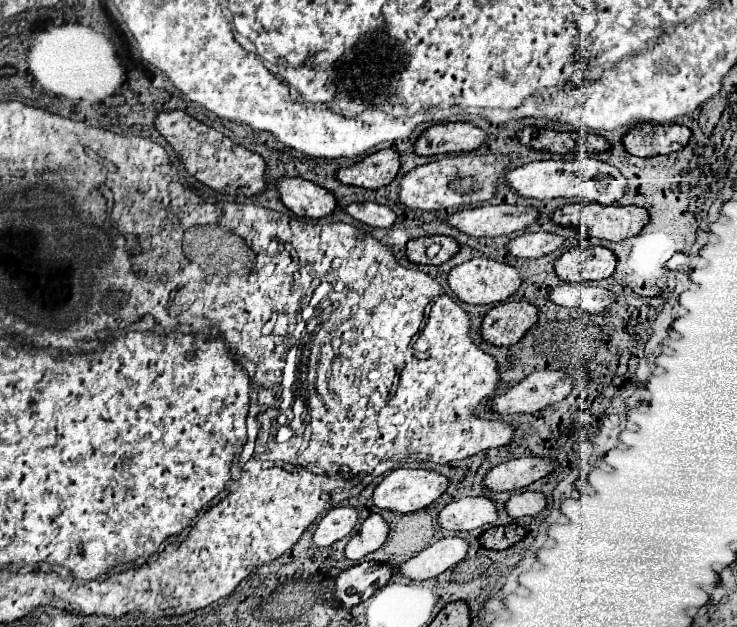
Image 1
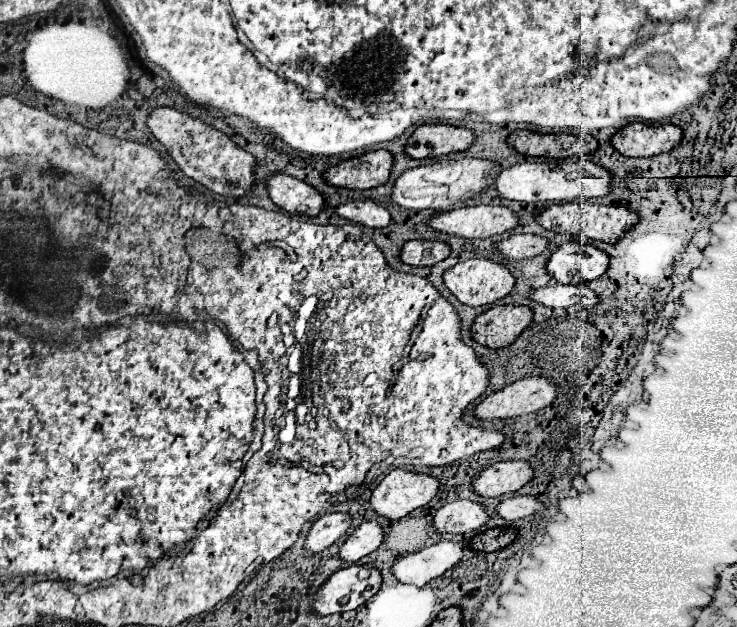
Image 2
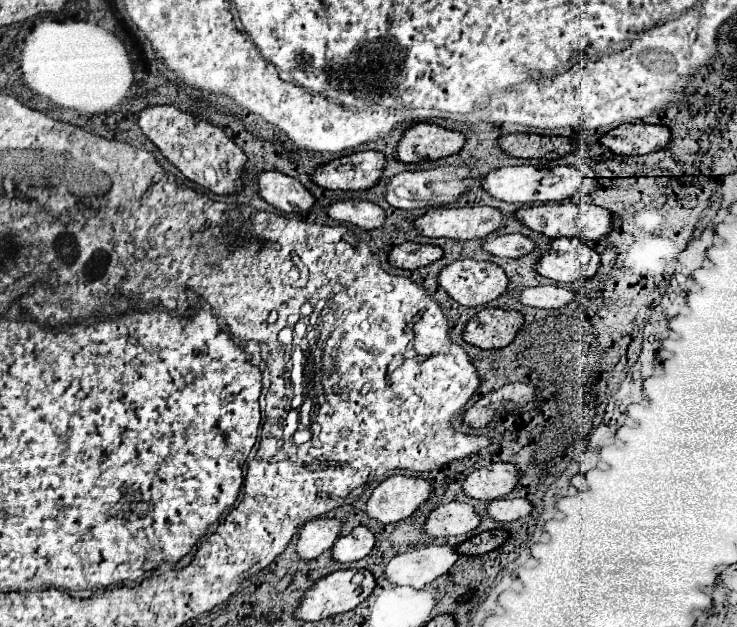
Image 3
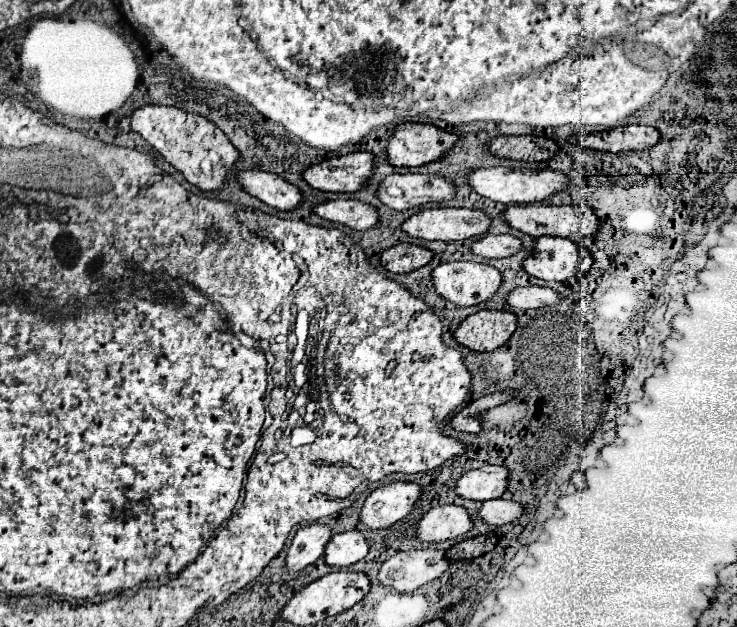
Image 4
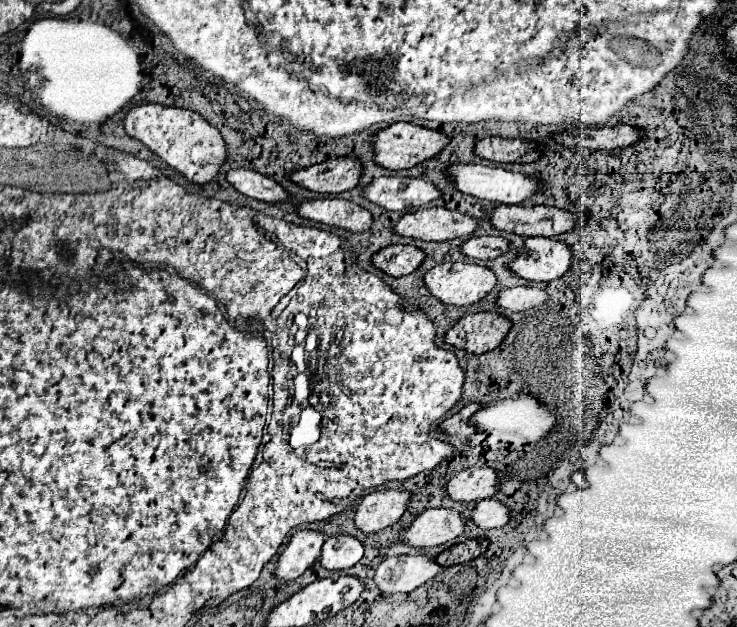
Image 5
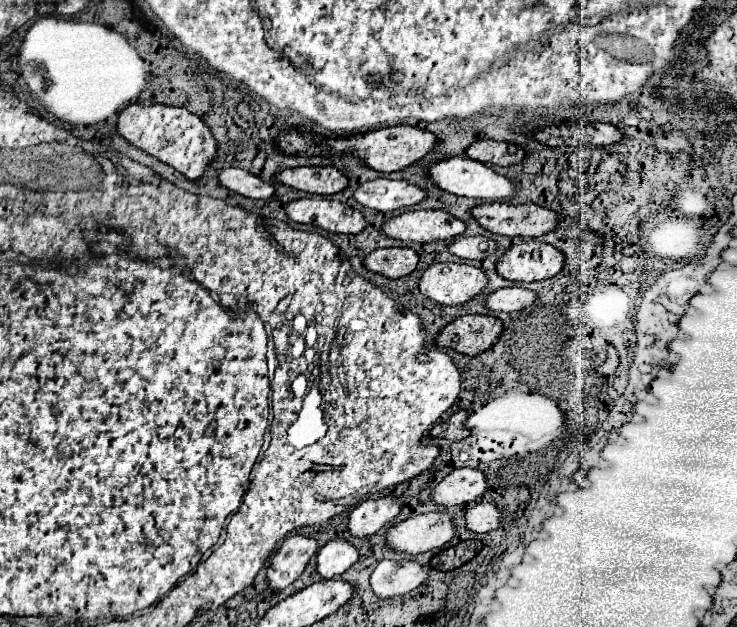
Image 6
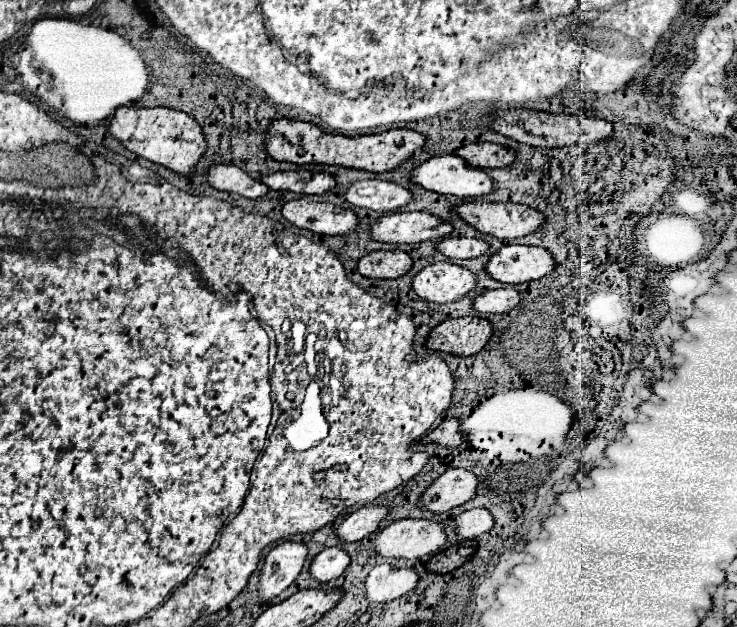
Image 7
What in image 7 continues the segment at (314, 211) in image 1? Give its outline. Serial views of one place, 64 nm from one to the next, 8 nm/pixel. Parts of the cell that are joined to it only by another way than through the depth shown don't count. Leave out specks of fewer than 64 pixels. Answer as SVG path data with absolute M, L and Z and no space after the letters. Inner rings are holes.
M212 166L208 172L208 182L216 190L236 192L246 198L262 198L268 194L268 186L250 178L244 170L238 166Z

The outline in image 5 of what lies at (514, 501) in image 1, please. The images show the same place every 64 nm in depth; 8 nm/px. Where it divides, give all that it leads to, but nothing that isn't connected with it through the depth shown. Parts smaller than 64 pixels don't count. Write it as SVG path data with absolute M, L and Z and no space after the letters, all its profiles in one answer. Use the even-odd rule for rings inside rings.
M482 500L472 512L472 520L480 528L502 528L512 518L512 512L506 504L498 500Z

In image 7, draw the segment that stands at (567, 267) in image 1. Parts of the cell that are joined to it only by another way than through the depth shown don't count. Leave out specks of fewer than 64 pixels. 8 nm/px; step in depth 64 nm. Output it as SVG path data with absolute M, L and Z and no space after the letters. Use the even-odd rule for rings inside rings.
M504 246L488 262L488 274L504 284L538 280L556 268L552 254L542 246Z

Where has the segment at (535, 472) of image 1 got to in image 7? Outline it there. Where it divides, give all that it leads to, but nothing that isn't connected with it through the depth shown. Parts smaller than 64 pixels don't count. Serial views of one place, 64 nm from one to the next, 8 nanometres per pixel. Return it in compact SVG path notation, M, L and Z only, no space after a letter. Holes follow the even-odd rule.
M448 468L424 494L424 508L430 512L446 512L472 500L478 492L478 478L470 470Z

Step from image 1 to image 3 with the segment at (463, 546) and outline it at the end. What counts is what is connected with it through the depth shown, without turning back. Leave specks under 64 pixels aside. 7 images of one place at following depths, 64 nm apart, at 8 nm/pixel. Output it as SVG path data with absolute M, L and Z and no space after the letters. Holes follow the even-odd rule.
M432 544L394 556L386 566L386 578L398 586L424 588L450 570L460 558L450 544Z

